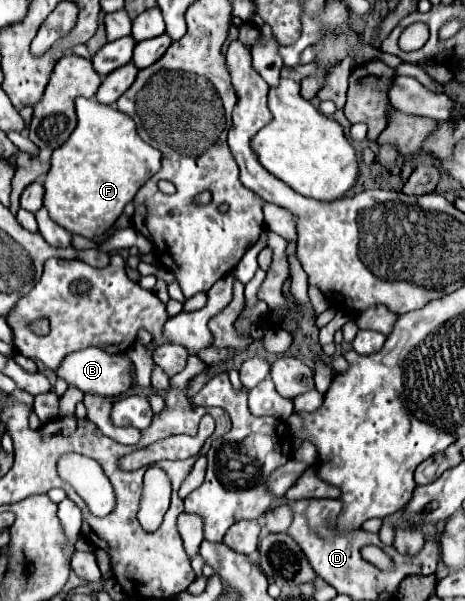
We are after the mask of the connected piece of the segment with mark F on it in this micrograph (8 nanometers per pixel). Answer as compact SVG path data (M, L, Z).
M80 96L76 98L76 114L76 130L70 134L64 146L58 146L52 152L44 188L40 182L26 186L20 196L20 208L36 212L42 208L44 198L44 208L56 224L72 234L96 238L120 218L124 206L132 202L140 186L160 170L162 154L146 144L138 136L132 118L114 106Z

